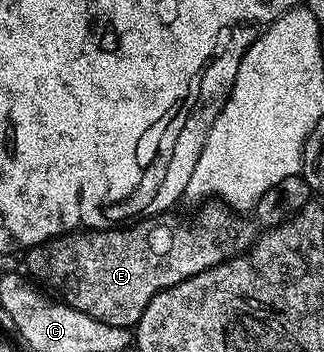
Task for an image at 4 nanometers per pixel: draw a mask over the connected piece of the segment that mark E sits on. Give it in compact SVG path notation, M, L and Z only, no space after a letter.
M206 203L199 209L202 210L195 215L191 225L163 219L138 219L125 227L86 227L81 231L63 233L60 237L53 237L50 241L43 241L25 250L25 272L35 282L43 281L47 290L55 289L58 292L55 294L67 305L76 307L76 311L84 311L92 315L92 319L100 319L100 323L130 329L138 324L140 315L144 315L144 307L148 307L150 300L160 291L171 289L192 275L200 275L200 271L223 265L231 257L246 252L247 242L230 241L232 213L227 206Z

